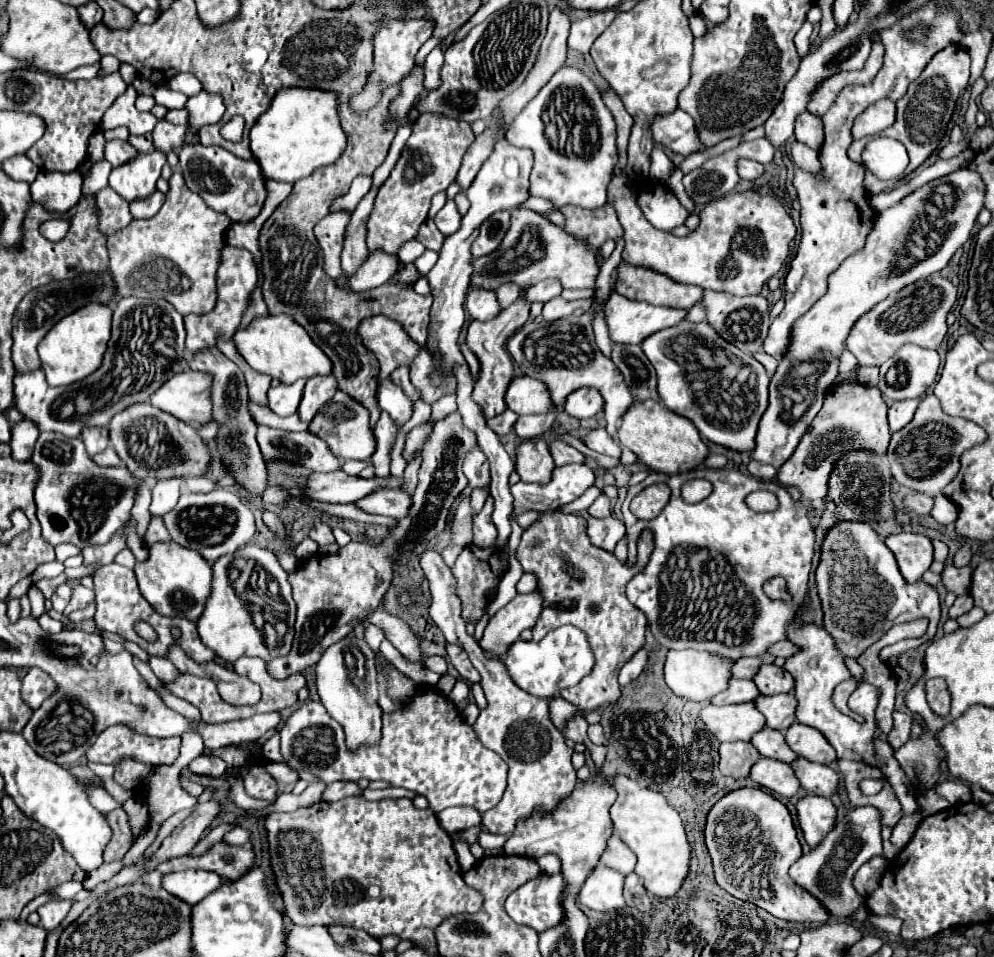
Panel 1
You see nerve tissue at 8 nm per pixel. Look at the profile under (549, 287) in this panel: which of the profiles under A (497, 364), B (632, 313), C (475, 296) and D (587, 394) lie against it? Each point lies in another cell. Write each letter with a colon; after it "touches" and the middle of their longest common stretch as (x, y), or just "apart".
A: touches (525, 300)
B: apart
C: apart
D: apart

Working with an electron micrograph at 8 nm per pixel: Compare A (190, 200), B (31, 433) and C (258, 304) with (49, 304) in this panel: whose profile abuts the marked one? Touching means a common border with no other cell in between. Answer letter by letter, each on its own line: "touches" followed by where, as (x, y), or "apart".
A: touches (114, 284)
B: apart
C: apart

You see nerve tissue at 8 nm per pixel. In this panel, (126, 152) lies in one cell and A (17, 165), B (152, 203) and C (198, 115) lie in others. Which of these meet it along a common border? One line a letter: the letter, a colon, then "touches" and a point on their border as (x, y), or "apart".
A: apart
B: apart
C: apart

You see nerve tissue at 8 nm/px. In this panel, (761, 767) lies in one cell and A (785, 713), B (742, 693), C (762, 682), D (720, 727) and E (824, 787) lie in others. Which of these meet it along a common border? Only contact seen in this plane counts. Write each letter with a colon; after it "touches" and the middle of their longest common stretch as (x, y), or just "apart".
A: apart
B: apart
C: apart
D: apart
E: touches (795, 774)

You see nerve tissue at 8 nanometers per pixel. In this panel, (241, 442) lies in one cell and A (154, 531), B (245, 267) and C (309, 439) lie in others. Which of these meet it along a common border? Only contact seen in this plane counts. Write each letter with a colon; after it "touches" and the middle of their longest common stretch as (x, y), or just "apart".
A: apart
B: touches (202, 349)
C: touches (258, 444)

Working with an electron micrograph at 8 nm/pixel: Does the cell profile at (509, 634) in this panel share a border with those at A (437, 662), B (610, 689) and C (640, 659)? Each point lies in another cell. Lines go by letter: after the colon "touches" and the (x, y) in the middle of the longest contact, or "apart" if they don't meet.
A: apart
B: touches (541, 607)
C: apart

